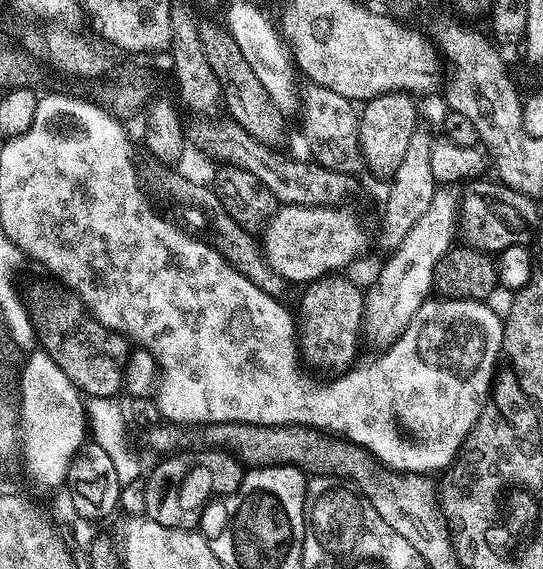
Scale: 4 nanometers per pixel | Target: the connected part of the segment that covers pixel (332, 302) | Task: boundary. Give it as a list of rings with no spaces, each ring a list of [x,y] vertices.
[[[326,275],[308,282],[304,289],[301,317],[299,313],[299,348],[302,358],[310,366],[333,369],[329,371],[350,368],[358,360],[357,340],[363,337],[365,295],[362,286],[348,281],[345,275]]]

